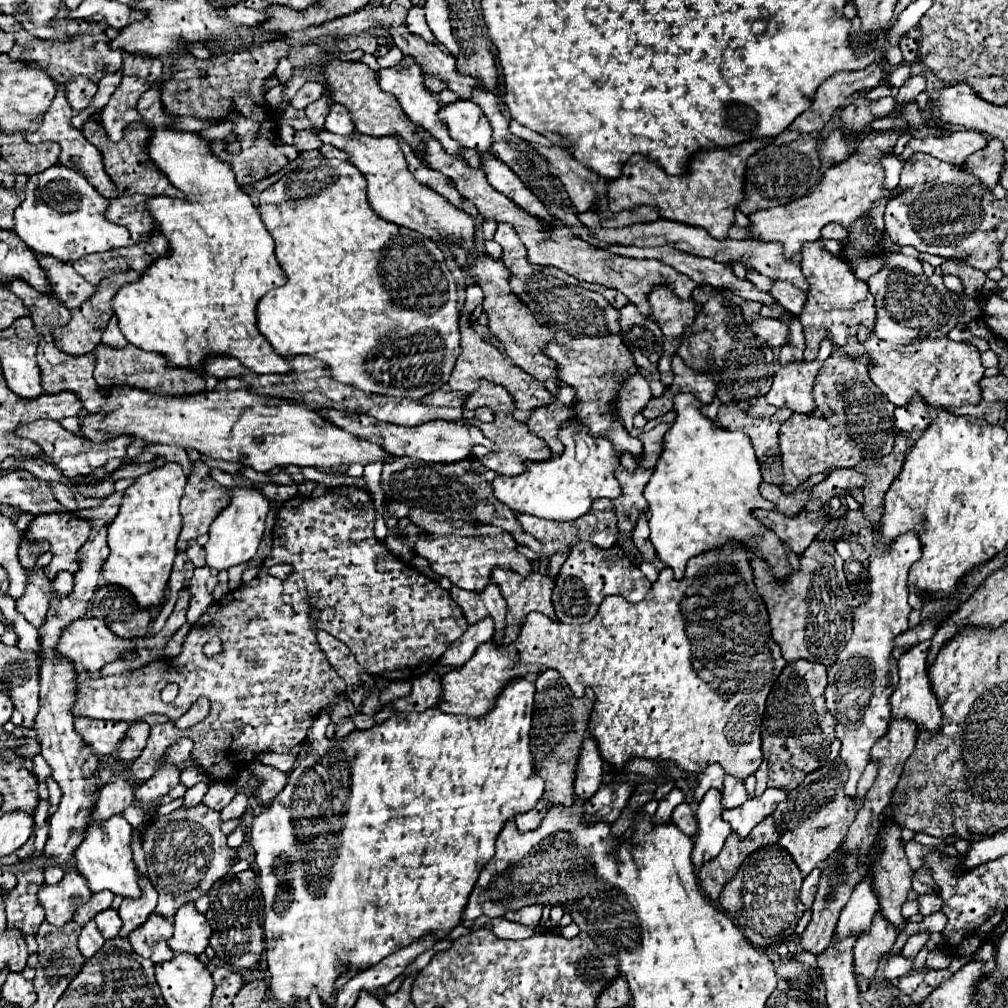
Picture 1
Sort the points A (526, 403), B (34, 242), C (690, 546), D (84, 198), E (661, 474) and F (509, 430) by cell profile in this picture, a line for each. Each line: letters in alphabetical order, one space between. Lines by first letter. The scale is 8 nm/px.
A
B D
C E
F

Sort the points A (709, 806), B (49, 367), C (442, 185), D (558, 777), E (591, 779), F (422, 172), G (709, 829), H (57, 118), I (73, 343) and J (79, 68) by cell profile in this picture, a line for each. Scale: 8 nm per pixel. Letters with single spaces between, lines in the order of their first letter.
A G
B
C F
D
E
H
I
J

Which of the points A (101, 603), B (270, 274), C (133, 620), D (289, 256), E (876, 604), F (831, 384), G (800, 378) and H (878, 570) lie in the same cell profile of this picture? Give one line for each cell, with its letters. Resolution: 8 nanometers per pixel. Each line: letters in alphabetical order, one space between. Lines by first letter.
A C
B
D
E H
F
G

